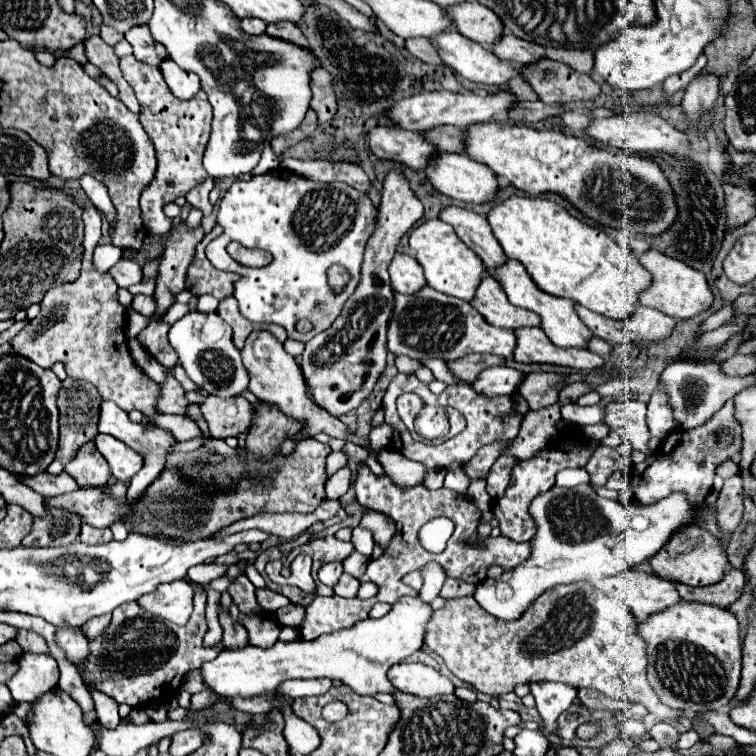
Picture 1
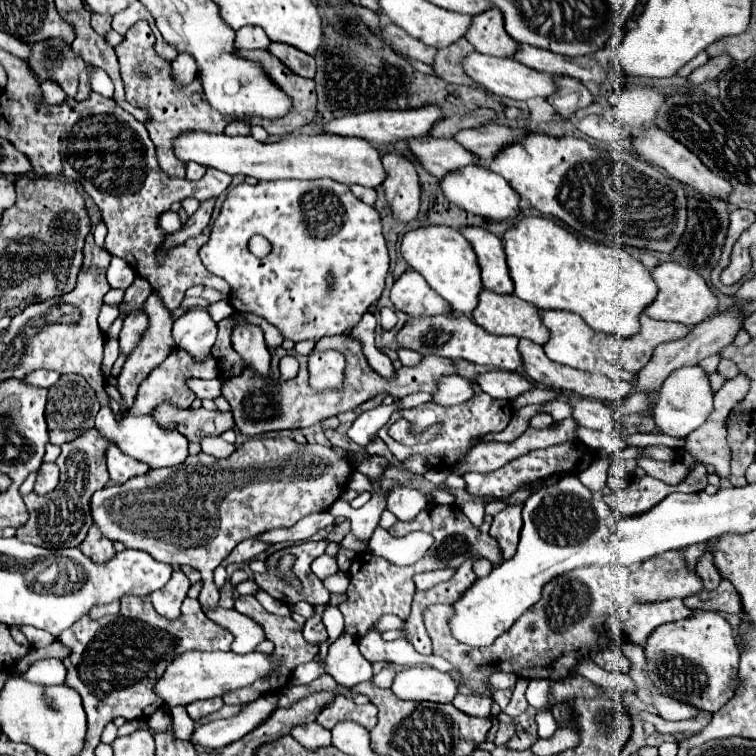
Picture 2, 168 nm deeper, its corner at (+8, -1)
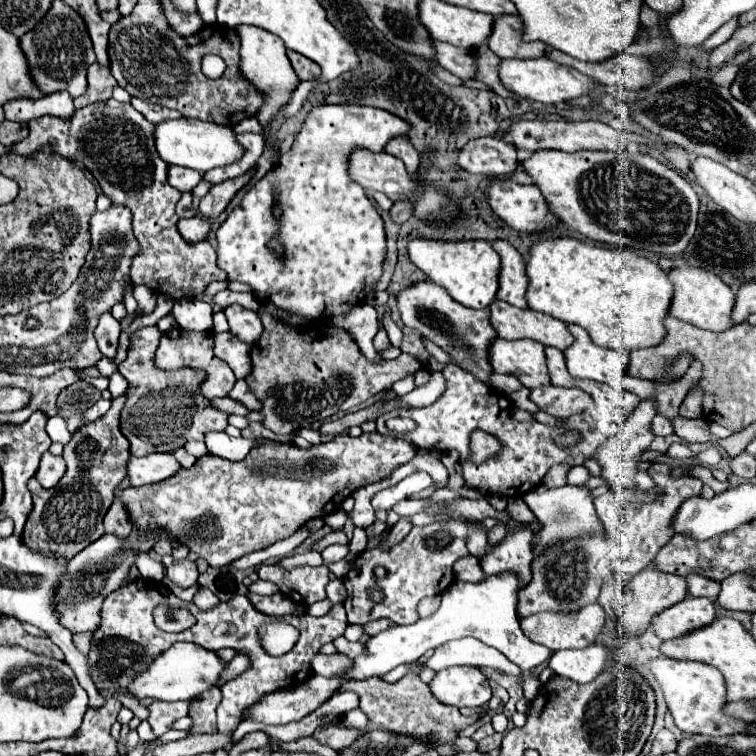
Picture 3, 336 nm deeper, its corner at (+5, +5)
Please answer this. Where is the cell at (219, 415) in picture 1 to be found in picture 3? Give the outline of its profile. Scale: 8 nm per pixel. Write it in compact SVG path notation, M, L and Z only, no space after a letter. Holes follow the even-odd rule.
M141 327L137 331L133 331L129 335L131 347L127 351L127 359L119 365L119 373L129 381L129 389L127 389L127 405L121 411L121 431L123 435L129 439L131 443L131 455L147 455L147 453L169 453L171 449L175 449L175 437L183 437L185 441L203 441L205 433L209 431L223 431L227 427L227 415L221 413L219 409L215 409L209 399L201 397L197 393L197 375L193 369L177 369L177 371L161 371L155 367L153 357L155 351L159 347L159 339L161 339L161 331L157 327Z

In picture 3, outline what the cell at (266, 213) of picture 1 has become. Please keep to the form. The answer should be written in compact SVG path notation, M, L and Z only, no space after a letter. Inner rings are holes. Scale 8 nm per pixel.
M321 105L321 107L313 107L311 113L305 119L305 125L301 129L301 133L297 135L293 147L281 155L277 167L273 171L269 171L263 179L259 179L241 199L241 203L229 213L229 217L219 225L217 229L217 265L219 269L223 269L229 275L229 281L241 281L247 283L251 287L251 291L255 293L259 303L273 303L277 309L287 311L289 315L295 317L311 317L311 319L331 319L331 317L345 317L355 305L359 305L359 301L363 301L379 283L381 273L383 273L383 263L385 263L385 255L387 255L387 241L385 241L385 227L383 227L383 219L377 213L375 205L369 201L369 197L365 195L363 187L357 185L355 181L349 179L347 175L347 155L353 147L361 145L367 147L369 151L383 151L383 147L387 145L387 141L391 141L393 137L399 135L407 135L411 129L411 125L407 125L407 121L403 121L401 117L387 113L383 109L375 109L375 107L359 107L359 105ZM275 207L281 209L281 215L275 217ZM265 241L279 241L283 247L283 255L279 255L273 249L265 249Z

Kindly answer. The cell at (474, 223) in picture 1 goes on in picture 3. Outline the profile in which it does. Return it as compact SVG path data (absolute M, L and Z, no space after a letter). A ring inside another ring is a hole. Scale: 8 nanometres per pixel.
M495 239L493 249L501 257L499 267L499 291L497 299L503 299L515 307L527 307L525 291L527 291L527 275L525 275L525 261L515 247L511 247L503 239Z

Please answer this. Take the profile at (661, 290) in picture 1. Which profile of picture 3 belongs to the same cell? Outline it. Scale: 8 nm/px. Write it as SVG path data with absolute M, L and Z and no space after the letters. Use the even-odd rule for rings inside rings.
M675 265L671 271L667 271L667 277L673 283L673 299L669 309L671 317L715 333L729 329L729 315L735 303L735 295L731 287L727 287L717 275L705 269L695 269L691 265Z

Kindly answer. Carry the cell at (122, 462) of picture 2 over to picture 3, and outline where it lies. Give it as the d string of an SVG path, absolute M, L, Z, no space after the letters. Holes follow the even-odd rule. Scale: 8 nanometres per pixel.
M151 453L147 457L129 457L127 461L127 477L131 479L131 485L147 485L163 481L171 475L175 475L181 469L175 457L169 453Z

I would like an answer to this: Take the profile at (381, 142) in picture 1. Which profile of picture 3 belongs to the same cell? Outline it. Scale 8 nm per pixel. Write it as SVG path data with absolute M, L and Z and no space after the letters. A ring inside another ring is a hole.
M479 137L459 151L457 165L467 173L503 177L515 171L517 153L501 137Z

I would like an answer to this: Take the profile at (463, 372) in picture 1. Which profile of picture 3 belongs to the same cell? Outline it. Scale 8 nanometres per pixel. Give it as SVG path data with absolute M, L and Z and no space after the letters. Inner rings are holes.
M261 315L263 321L263 335L251 349L251 363L253 371L247 375L247 385L253 391L253 395L261 401L261 415L263 415L263 427L271 429L273 433L285 435L301 427L309 427L309 423L327 419L335 415L337 411L349 411L361 403L365 403L369 397L377 393L385 393L393 387L395 381L405 379L419 371L423 365L415 355L401 353L399 359L393 361L381 361L379 365L369 363L355 341L349 337L349 333L337 329L337 327L321 327L321 329L309 329L309 331L295 331L283 323L279 323L271 315Z

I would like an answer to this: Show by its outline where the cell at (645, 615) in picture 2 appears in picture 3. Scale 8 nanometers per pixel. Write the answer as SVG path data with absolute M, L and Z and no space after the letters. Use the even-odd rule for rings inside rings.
M687 597L679 601L679 605L673 605L671 609L659 613L659 617L651 621L651 631L661 639L675 639L683 633L709 625L713 619L715 605L711 599Z

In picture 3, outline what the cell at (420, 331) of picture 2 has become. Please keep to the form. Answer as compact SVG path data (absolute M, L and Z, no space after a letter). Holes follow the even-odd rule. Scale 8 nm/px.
M497 337L487 351L489 363L495 373L511 373L529 389L549 383L543 345L539 345L537 341L507 341Z

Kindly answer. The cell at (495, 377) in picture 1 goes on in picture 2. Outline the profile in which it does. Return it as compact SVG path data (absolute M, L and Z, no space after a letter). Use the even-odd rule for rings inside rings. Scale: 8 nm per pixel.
M446 375L436 379L436 391L432 393L432 403L436 405L458 405L472 397L472 385L468 379L458 375Z

